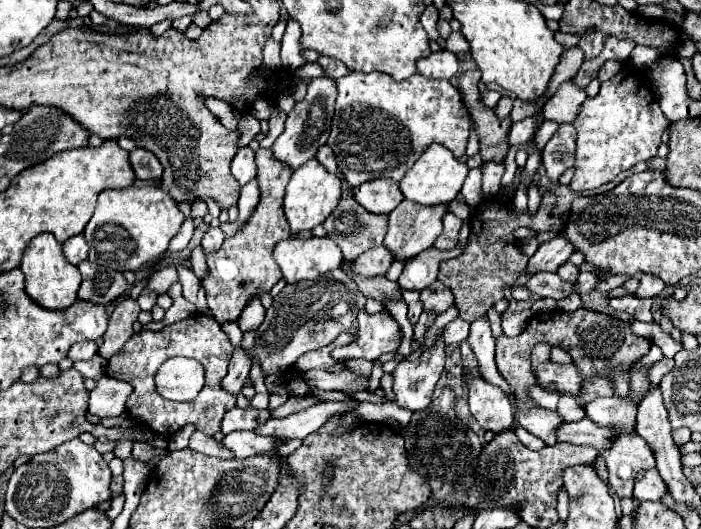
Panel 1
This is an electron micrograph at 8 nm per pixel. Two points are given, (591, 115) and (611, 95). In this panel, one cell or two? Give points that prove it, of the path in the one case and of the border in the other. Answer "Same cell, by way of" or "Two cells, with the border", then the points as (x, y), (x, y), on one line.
Same cell, by way of (604, 109)

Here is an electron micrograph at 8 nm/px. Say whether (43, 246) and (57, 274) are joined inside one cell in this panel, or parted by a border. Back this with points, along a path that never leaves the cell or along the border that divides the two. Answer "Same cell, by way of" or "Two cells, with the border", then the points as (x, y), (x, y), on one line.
Same cell, by way of (56, 275)

